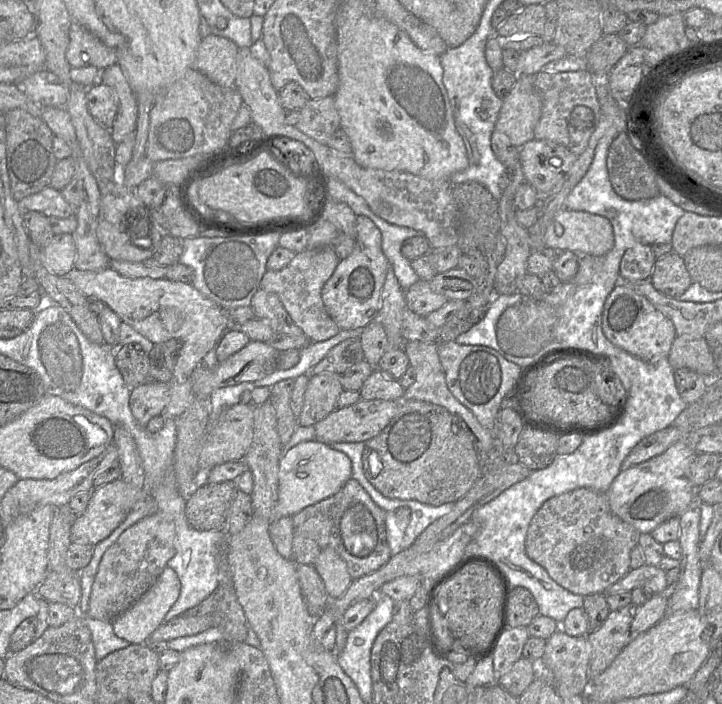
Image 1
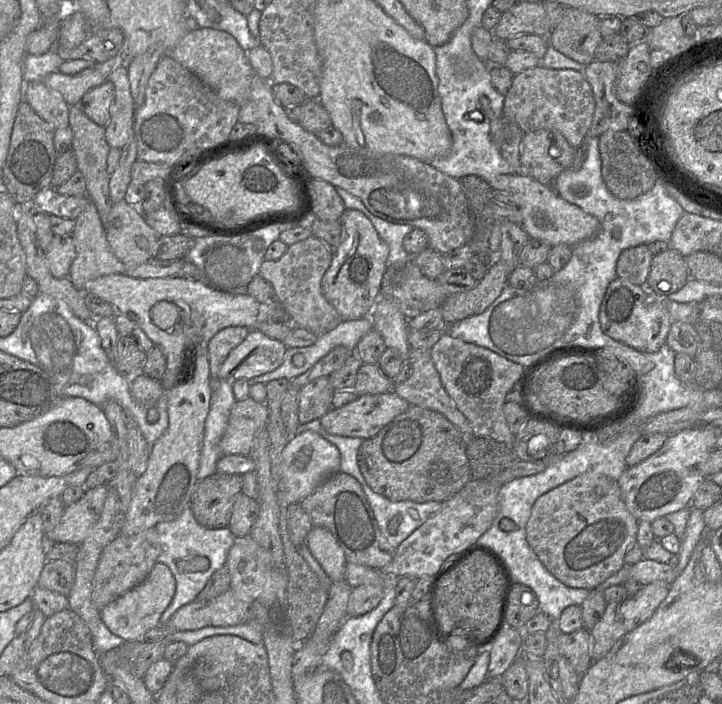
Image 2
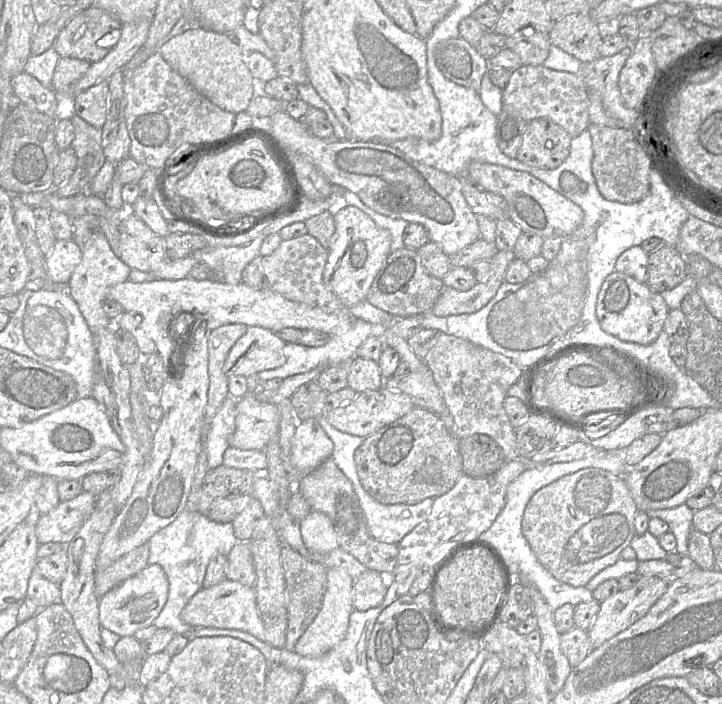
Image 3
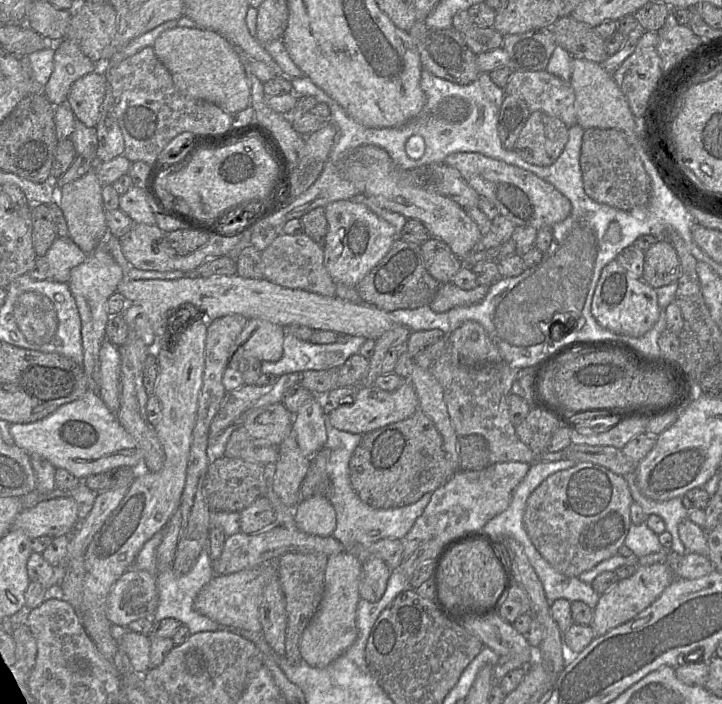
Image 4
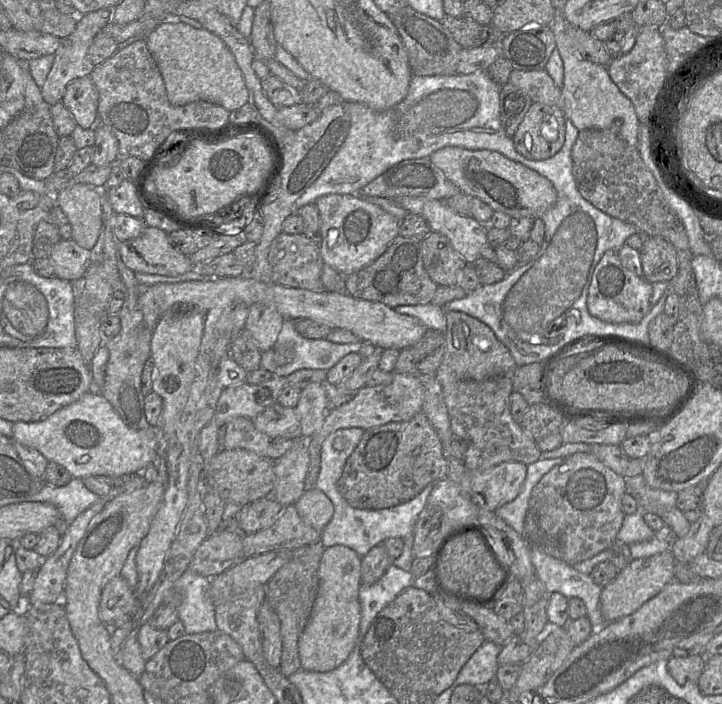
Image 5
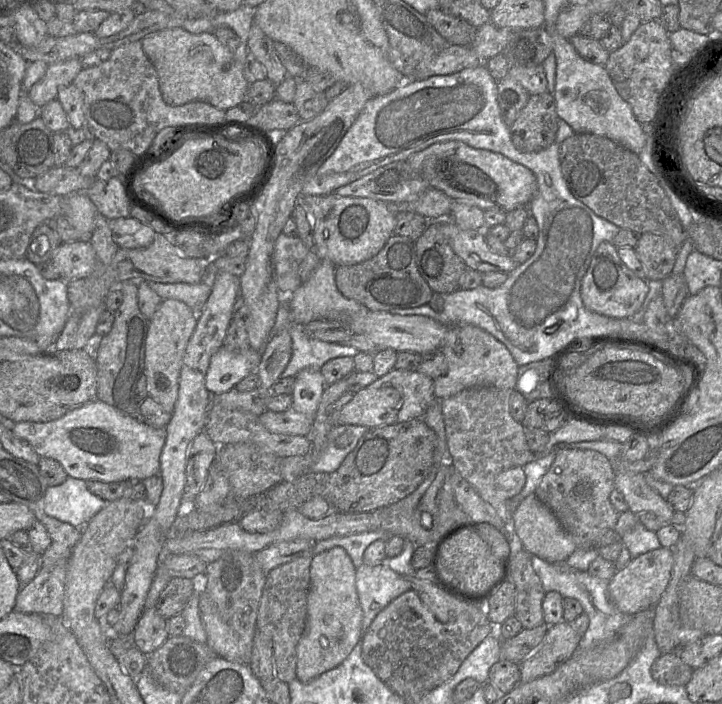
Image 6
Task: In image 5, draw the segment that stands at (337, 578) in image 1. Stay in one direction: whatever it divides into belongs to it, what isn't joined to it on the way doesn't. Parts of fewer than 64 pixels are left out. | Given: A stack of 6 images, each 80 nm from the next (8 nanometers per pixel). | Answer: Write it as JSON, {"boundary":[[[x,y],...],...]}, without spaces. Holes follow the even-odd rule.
{"boundary":[[[317,488],[306,490],[294,505],[301,520],[322,532],[333,516],[333,505],[329,498]]]}

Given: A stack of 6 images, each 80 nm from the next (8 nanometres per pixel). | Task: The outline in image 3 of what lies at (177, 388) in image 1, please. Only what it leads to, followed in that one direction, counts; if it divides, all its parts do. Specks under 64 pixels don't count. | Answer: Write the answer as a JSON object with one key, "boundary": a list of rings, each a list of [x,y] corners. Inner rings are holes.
{"boundary":[[[250,326],[229,351],[223,372],[227,377],[247,377],[278,368],[286,362],[285,345],[276,332]]]}

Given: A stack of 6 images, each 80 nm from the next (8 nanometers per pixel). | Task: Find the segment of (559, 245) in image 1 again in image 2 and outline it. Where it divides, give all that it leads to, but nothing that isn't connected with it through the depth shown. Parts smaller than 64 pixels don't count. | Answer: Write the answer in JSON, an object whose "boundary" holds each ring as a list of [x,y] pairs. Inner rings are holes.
{"boundary":[[[525,173],[501,174],[490,179],[488,183],[494,190],[517,194],[522,228],[530,238],[541,240],[551,247],[558,244],[574,246],[594,236],[600,228],[600,222],[595,216],[562,199],[550,185],[543,185]]]}

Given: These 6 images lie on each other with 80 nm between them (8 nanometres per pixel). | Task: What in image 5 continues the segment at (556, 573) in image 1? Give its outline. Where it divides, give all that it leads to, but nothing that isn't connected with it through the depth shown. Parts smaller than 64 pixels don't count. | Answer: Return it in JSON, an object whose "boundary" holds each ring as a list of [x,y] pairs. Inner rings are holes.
{"boundary":[[[577,452],[569,457],[562,458],[562,462],[554,466],[548,473],[546,473],[540,481],[534,486],[529,499],[529,512],[535,514],[540,528],[558,545],[558,556],[565,563],[574,565],[576,563],[587,560],[603,550],[609,549],[616,541],[617,534],[621,528],[625,513],[621,507],[621,501],[624,494],[627,492],[625,478],[616,474],[609,467],[604,465],[594,455],[590,453]]]}

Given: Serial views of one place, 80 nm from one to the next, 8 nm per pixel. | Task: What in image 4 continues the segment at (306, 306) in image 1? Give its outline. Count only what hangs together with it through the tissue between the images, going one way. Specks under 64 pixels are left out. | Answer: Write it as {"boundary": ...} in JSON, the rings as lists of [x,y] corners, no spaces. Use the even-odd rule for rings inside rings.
{"boundary":[[[279,233],[276,239],[261,252],[264,279],[290,289],[300,289],[324,296],[336,296],[336,283],[324,265],[324,250],[311,237],[302,233]]]}

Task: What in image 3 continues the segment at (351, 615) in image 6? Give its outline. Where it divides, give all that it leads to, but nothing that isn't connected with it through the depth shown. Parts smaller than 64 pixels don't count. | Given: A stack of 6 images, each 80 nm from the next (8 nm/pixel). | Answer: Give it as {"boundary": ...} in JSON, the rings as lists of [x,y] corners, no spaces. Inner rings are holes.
{"boundary":[[[341,568],[327,569],[327,588],[322,606],[304,634],[299,638],[295,653],[303,657],[319,658],[337,645],[346,635],[350,614],[352,613],[352,594],[354,580]]]}

